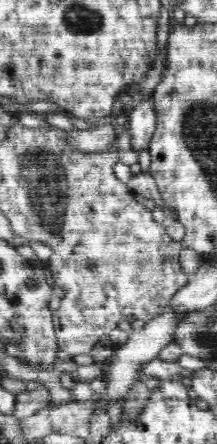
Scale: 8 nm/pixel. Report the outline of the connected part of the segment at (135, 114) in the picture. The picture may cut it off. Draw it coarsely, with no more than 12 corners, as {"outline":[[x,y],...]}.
{"outline":[[153,98],[131,108],[133,151],[149,148],[156,131]]}

